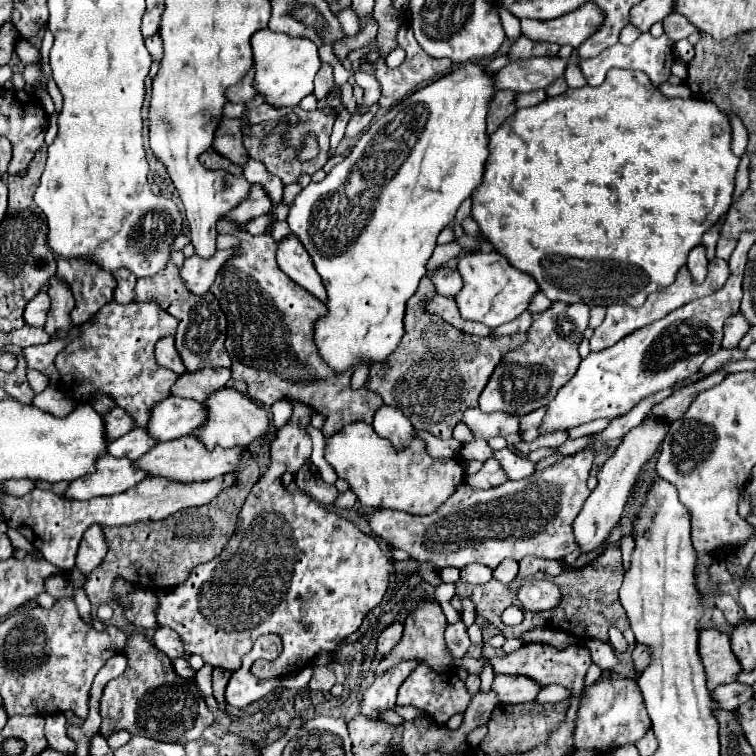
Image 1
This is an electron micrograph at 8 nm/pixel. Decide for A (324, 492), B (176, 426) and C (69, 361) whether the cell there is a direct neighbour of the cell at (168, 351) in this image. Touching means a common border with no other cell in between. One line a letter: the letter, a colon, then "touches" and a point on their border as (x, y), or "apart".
A: apart
B: apart
C: touches (156, 359)

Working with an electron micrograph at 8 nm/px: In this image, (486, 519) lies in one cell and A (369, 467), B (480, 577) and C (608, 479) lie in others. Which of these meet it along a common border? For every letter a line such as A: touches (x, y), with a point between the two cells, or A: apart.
A: touches (419, 514)
B: touches (480, 563)
C: touches (575, 518)

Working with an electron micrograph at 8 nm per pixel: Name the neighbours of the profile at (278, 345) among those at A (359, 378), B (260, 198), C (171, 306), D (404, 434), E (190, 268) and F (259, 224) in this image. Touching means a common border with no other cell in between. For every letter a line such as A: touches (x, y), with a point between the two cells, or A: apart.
A: touches (350, 382)
B: touches (232, 222)
C: touches (226, 326)
D: touches (375, 412)
E: touches (221, 268)
F: touches (250, 233)

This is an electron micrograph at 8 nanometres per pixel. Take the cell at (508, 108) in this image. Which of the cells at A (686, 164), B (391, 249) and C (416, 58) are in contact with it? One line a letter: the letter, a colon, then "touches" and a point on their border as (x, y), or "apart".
A: touches (504, 121)
B: touches (488, 114)
C: apart

